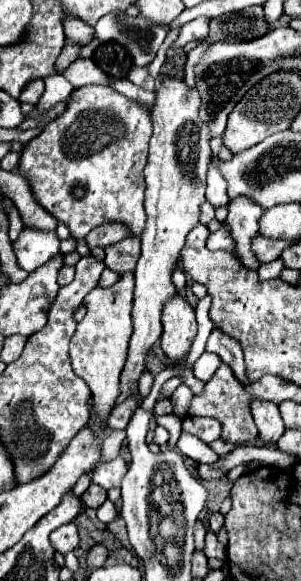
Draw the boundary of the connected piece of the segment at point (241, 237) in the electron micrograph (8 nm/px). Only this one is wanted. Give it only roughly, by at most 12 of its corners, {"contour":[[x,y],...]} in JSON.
{"contour":[[249,197],[229,203],[227,223],[237,245],[237,257],[247,269],[259,269],[251,251],[259,203]]}

